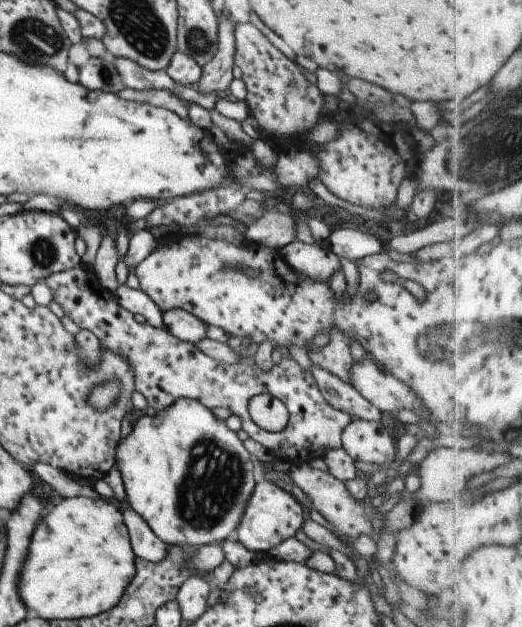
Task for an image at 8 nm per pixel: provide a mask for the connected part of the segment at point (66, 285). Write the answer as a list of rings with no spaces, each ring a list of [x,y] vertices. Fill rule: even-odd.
[[[84,263],[77,267],[59,271],[46,276],[43,282],[52,292],[52,300],[61,308],[63,314],[68,316],[80,329],[87,329],[94,334],[101,346],[111,351],[113,355],[122,357],[131,369],[134,378],[134,390],[142,394],[146,404],[155,410],[163,410],[167,405],[174,403],[175,399],[190,398],[196,400],[209,410],[213,408],[227,408],[231,414],[241,420],[242,429],[251,440],[259,442],[263,448],[280,461],[291,463],[308,463],[312,459],[321,458],[325,451],[340,447],[340,434],[343,428],[352,421],[352,418],[344,412],[335,410],[325,402],[324,396],[315,385],[315,380],[309,371],[301,370],[301,367],[290,358],[286,351],[281,351],[274,356],[273,368],[263,372],[253,362],[245,359],[237,363],[222,363],[205,356],[191,343],[186,343],[170,335],[165,328],[155,328],[147,323],[137,323],[130,312],[121,308],[117,301],[109,296],[109,291],[97,284],[94,271]],[[265,394],[280,400],[288,412],[288,421],[285,428],[280,431],[266,431],[260,429],[248,415],[247,402],[255,395]]]

